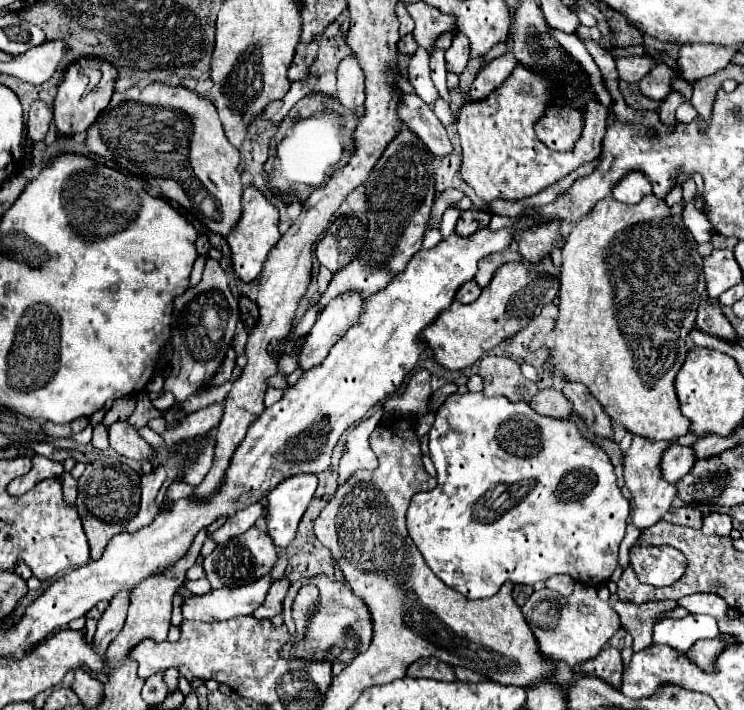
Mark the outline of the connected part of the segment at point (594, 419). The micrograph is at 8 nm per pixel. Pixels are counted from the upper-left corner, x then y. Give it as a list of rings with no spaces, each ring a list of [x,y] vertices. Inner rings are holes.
[[[566,382],[562,388],[564,396],[572,402],[572,416],[580,418],[584,426],[598,438],[612,438],[612,422],[604,414],[600,402],[582,384]]]

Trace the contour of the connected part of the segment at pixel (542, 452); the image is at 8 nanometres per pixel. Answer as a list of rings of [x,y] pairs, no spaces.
[[[450,394],[442,406],[436,410],[434,424],[428,432],[428,448],[430,448],[430,458],[436,466],[436,480],[438,486],[430,492],[418,492],[410,500],[410,508],[406,514],[408,522],[408,532],[412,542],[418,546],[422,552],[426,564],[430,570],[452,590],[464,594],[468,600],[476,598],[490,598],[494,596],[504,582],[514,582],[514,584],[536,584],[536,582],[546,582],[554,574],[568,574],[576,582],[600,586],[606,584],[616,568],[618,562],[618,546],[624,538],[626,532],[626,520],[628,520],[628,500],[622,496],[620,488],[616,486],[616,476],[614,476],[614,466],[610,464],[608,456],[592,442],[588,442],[576,428],[574,420],[556,420],[556,418],[544,418],[536,414],[526,402],[510,402],[506,398],[486,398],[482,394]]]

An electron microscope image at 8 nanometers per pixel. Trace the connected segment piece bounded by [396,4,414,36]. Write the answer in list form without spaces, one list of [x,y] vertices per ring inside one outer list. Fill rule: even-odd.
[[[398,4],[398,8],[396,8],[396,16],[398,16],[398,20],[400,20],[400,36],[410,34],[410,32],[414,30],[414,22],[412,22],[412,18],[406,14],[404,4]]]

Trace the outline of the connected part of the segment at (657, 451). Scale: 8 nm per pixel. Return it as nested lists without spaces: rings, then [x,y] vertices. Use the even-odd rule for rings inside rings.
[[[634,436],[632,446],[628,448],[628,452],[624,456],[624,482],[632,494],[634,504],[636,504],[636,514],[632,518],[632,524],[638,530],[646,530],[646,528],[654,526],[658,520],[662,520],[662,516],[670,510],[672,500],[676,498],[676,486],[662,480],[660,468],[658,468],[662,452],[668,446],[670,446],[670,442],[652,442],[652,440],[646,440],[642,436]]]

